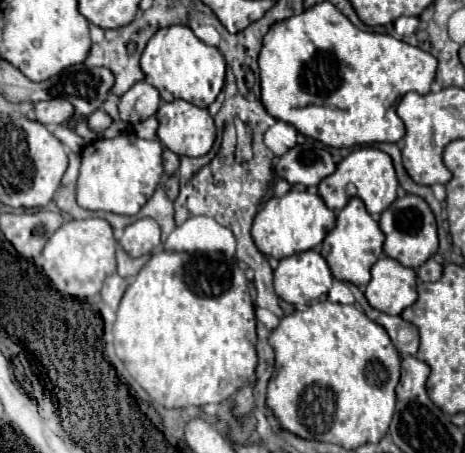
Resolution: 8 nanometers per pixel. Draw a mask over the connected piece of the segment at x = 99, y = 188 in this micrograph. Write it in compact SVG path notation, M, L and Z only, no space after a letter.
M121 132L111 140L95 140L83 148L83 162L77 178L77 204L85 210L103 210L135 216L153 196L163 176L163 144L139 138L135 132Z

